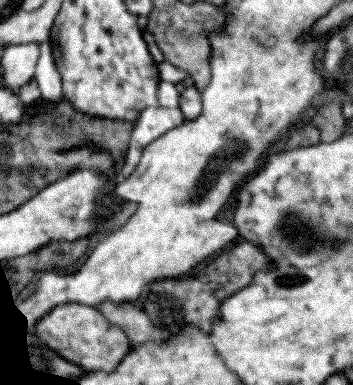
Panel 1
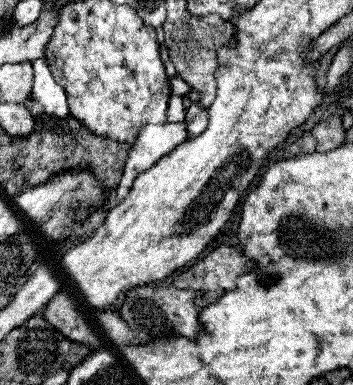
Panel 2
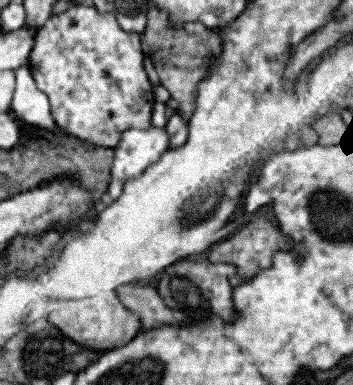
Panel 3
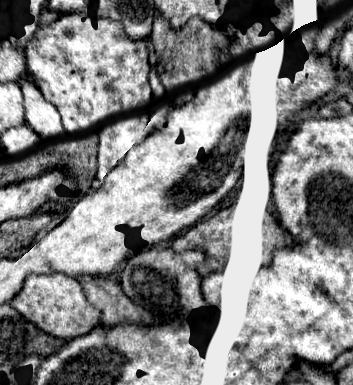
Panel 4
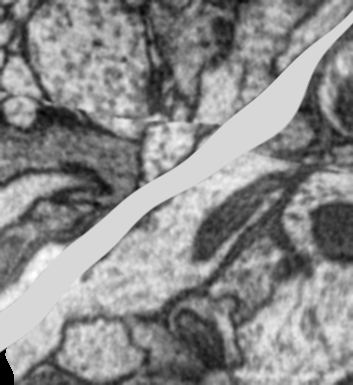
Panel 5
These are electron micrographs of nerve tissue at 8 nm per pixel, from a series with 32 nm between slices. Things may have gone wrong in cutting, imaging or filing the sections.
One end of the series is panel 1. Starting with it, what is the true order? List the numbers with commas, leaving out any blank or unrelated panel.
1, 2, 3, 4, 5

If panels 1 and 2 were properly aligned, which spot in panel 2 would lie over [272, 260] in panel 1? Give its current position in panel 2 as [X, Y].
[251, 260]

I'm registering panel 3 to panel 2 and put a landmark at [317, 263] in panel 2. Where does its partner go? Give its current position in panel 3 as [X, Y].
[347, 243]

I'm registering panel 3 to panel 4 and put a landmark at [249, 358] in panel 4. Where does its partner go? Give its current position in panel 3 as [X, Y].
[253, 361]

